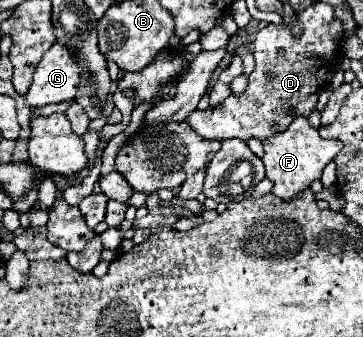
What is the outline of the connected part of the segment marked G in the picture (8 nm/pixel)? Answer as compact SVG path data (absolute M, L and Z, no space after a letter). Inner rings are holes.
M54 43L38 63L32 85L24 95L30 107L72 101L80 83L80 69L70 51Z

